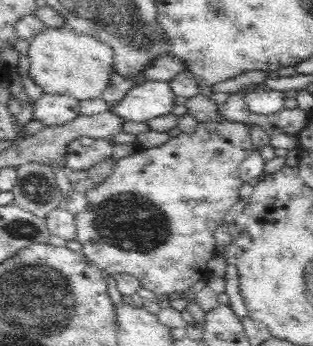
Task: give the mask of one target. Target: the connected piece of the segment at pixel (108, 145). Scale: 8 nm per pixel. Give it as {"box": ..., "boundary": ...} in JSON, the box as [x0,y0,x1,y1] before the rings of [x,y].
{"box":[65,137,115,171],"boundary":[[[79,137],[67,147],[65,170],[84,171],[109,160],[115,151],[114,144],[106,138]]]}

